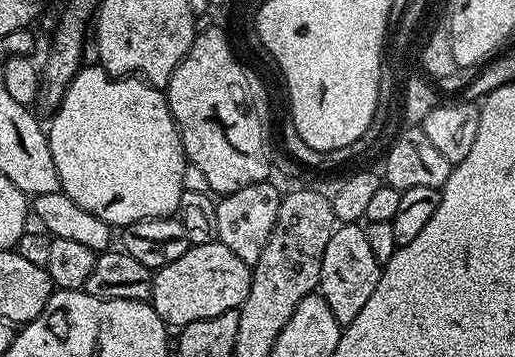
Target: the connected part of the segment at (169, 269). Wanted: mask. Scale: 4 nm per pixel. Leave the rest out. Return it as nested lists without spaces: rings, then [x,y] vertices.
[[[221,242],[192,245],[181,259],[154,270],[149,304],[169,327],[182,327],[201,319],[213,319],[230,309],[238,310],[249,295],[252,266],[245,264]]]

